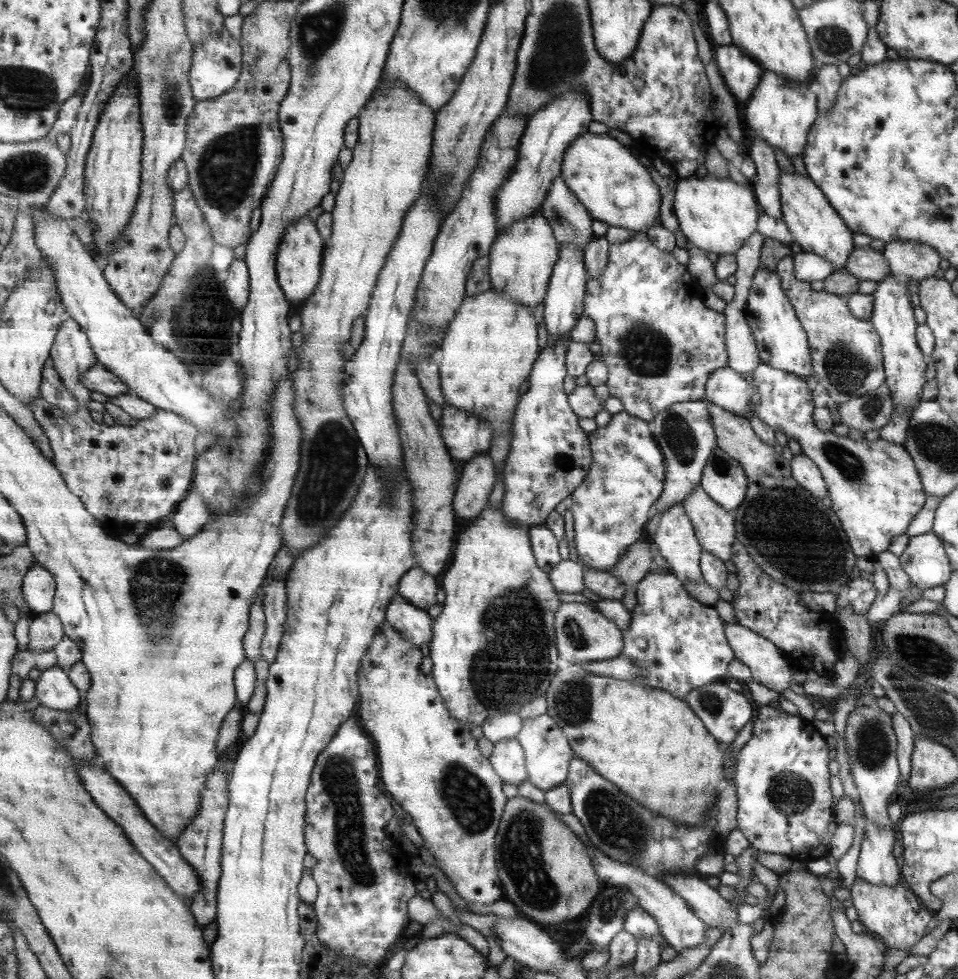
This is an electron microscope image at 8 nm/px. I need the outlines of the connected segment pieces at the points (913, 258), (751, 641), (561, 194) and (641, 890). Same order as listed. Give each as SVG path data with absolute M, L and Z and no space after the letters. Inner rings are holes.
M887 242L881 256L887 261L890 274L902 275L908 281L925 280L940 270L937 250L916 242Z
M733 622L724 623L724 633L728 639L728 644L736 655L736 659L742 662L751 673L751 680L765 686L779 695L785 692L789 686L798 678L792 673L793 664L785 657L784 654L772 643L765 640L759 633L753 632L752 629L745 628Z
M558 176L549 187L547 198L541 203L541 215L552 227L552 235L557 240L559 249L566 244L574 244L584 251L593 237L594 221L587 209L577 200L564 179Z
M594 846L590 848L593 853L593 864L595 865L596 875L606 886L623 887L638 900L638 906L647 914L650 914L654 921L659 925L659 932L662 941L671 946L673 950L689 951L697 948L705 939L706 924L693 914L688 904L673 889L663 884L657 877L648 875L639 870L636 866L629 866L616 860L611 860L608 856L601 854Z

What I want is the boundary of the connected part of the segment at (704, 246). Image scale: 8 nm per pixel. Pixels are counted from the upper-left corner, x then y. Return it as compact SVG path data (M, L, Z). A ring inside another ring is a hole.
M709 173L704 177L696 177L695 175L683 179L677 179L674 186L674 195L672 210L678 224L679 237L684 242L691 244L693 247L705 252L712 252L716 255L734 255L748 236L753 234L755 230L755 222L757 222L757 208L755 208L755 193L747 190L747 186L739 186L729 182L727 178L717 178Z

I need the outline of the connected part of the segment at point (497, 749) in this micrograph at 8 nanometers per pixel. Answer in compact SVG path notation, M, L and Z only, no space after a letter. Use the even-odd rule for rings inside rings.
M506 738L493 744L488 759L492 763L496 775L504 780L505 784L519 786L523 780L528 778L524 749L521 748L519 741L514 738Z

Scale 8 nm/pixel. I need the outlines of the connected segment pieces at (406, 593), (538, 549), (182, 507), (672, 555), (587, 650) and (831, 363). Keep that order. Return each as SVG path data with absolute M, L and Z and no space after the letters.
M413 567L401 575L399 583L399 594L409 604L427 611L435 606L435 594L437 593L437 582L433 576L424 569Z
M544 524L533 525L528 529L528 534L536 563L548 573L560 561L557 553L558 540Z
M192 491L178 504L173 520L169 524L173 524L185 540L189 540L204 530L209 518L211 518L211 511L208 504Z
M681 503L671 505L669 510L665 510L661 516L658 516L656 522L648 530L648 535L666 560L668 572L673 573L682 585L689 582L696 584L700 578L703 579L700 571L700 543Z
M561 603L555 614L556 651L560 658L570 663L591 663L615 658L624 648L623 633L595 608L577 604Z
M791 255L775 265L783 291L788 295L801 326L807 333L811 349L812 371L816 383L827 390L835 404L859 398L884 384L883 353L880 336L869 319L854 317L846 297L841 298L823 290L813 291L809 283L797 280Z

